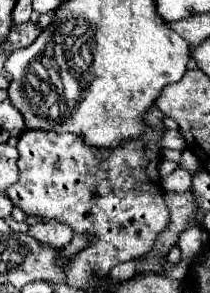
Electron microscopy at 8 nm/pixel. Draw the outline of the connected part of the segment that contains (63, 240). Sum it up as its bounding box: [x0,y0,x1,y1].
[28,223,72,247]

